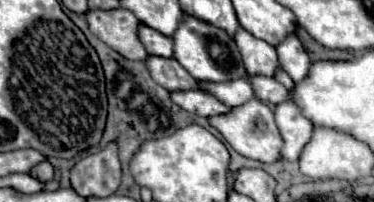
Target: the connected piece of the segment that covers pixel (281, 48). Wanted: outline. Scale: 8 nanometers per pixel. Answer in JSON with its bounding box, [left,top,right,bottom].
[275,35,311,81]

